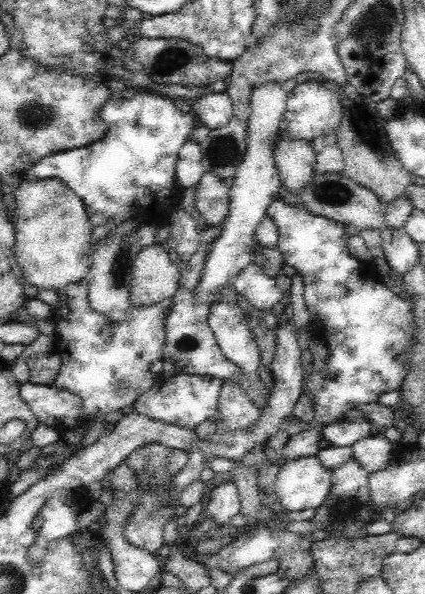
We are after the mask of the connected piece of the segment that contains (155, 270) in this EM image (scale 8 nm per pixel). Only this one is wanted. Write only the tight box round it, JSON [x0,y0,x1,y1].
[129,238,181,306]

